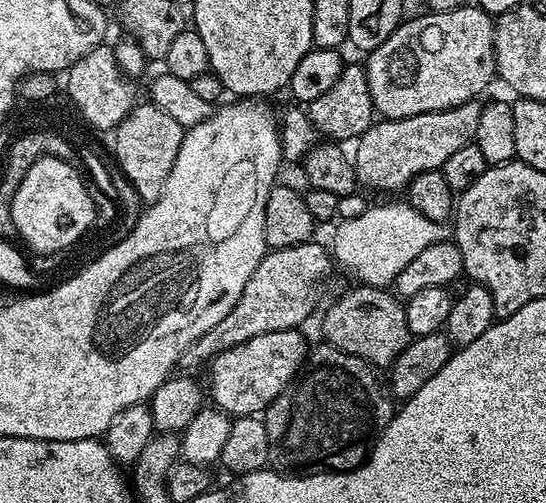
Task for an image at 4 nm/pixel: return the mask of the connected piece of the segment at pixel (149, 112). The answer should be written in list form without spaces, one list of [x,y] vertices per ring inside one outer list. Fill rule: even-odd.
[[[150,102],[136,103],[132,112],[113,129],[115,161],[130,184],[132,193],[144,205],[161,198],[161,190],[165,190],[165,178],[169,178],[169,170],[173,170],[173,162],[177,162],[177,150],[181,150],[184,131],[175,119],[165,114],[165,110]]]

